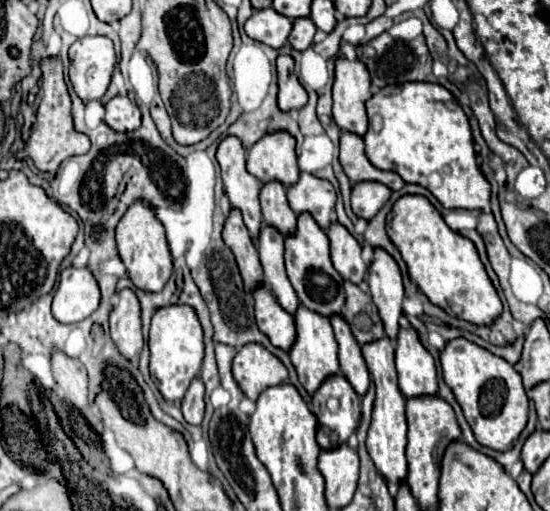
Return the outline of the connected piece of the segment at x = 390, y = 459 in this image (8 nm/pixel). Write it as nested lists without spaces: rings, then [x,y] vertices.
[[[389,338],[371,342],[363,346],[363,356],[367,362],[367,368],[373,376],[377,398],[373,406],[373,422],[367,436],[367,452],[371,460],[375,462],[375,468],[383,476],[385,482],[391,482],[395,486],[403,484],[407,480],[407,420],[405,420],[405,400],[399,396],[397,388],[397,376],[395,376],[395,348]]]

